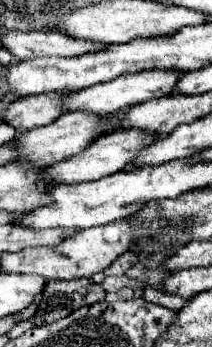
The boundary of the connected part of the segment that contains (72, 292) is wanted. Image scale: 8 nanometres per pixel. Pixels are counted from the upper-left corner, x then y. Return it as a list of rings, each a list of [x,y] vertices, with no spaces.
[[[87,277],[71,281],[49,281],[41,295],[39,311],[35,313],[35,325],[63,319],[83,305],[93,305],[105,299],[105,295],[105,289]]]

